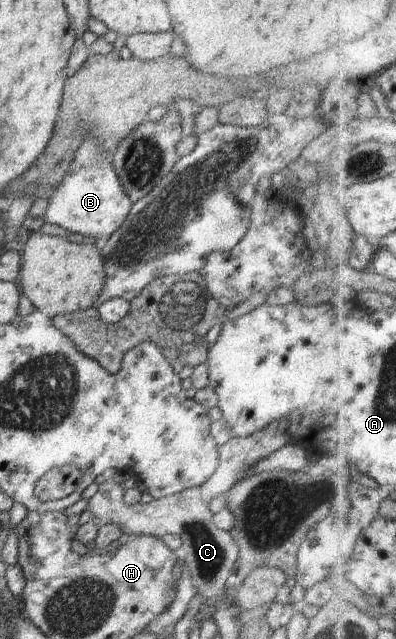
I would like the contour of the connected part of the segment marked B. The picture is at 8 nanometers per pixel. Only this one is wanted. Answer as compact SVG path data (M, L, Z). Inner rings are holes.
M90 135L77 149L70 172L51 194L44 220L62 226L73 234L107 240L129 216L131 199L121 188L117 173L113 170L111 157L101 158L100 144Z

